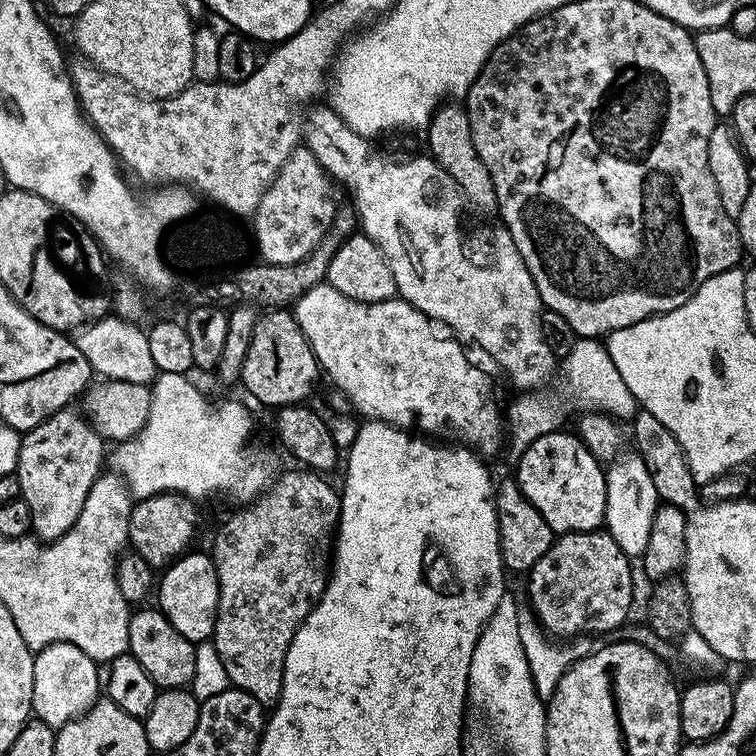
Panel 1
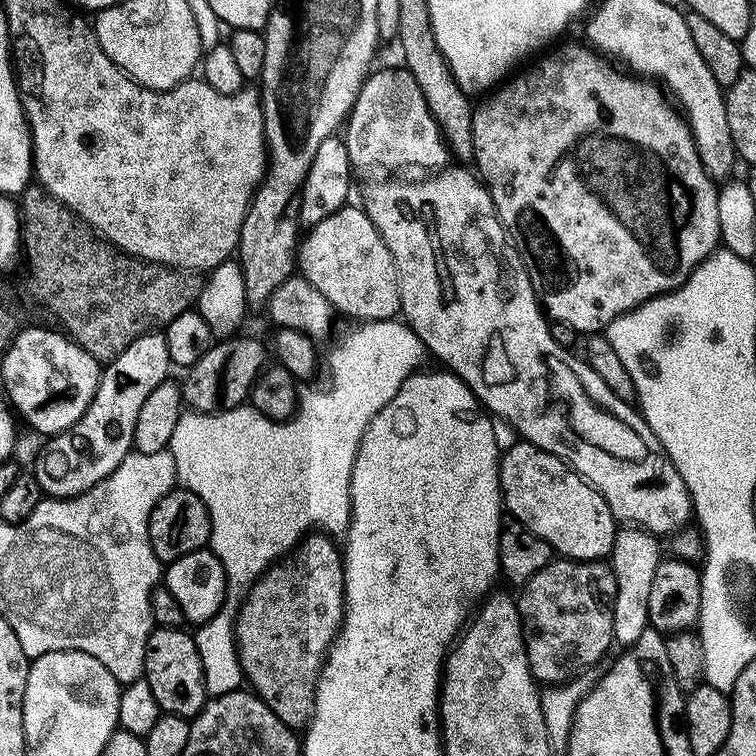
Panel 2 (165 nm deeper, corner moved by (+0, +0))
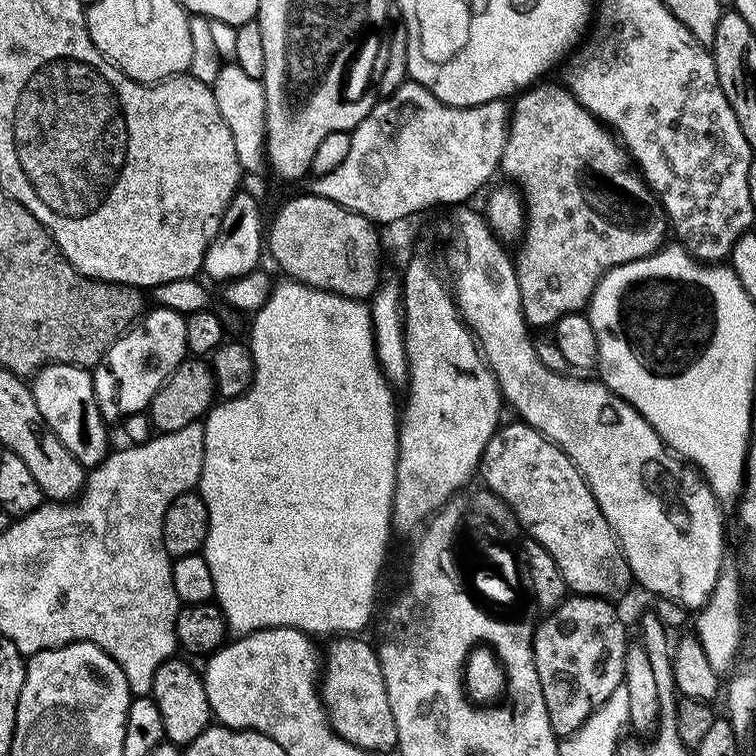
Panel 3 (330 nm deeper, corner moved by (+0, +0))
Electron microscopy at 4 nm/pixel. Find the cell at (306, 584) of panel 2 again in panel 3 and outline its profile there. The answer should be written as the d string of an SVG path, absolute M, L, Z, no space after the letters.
M340 634L329 643L333 644L329 646L328 652L326 648L322 660L322 699L328 710L328 720L332 723L332 729L356 748L365 748L370 754L393 751L398 742L398 726L394 726L394 710L390 710L390 698L386 694L380 653L373 645L371 648L360 639L364 638L356 634Z

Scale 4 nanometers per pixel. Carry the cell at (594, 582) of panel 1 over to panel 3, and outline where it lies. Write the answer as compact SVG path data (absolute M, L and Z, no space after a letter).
M569 595L557 608L551 609L550 614L540 625L535 625L532 632L532 653L534 666L538 670L538 678L542 682L542 694L546 702L546 710L550 714L550 722L554 734L558 738L573 736L614 694L614 690L624 682L624 659L630 643L628 632L624 629L624 620L616 613L611 599L603 596Z

